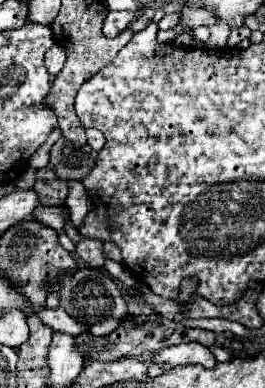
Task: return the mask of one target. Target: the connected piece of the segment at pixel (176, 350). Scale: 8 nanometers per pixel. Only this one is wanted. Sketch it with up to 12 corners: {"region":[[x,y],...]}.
{"region":[[192,342],[168,346],[152,362],[214,368],[208,346]]}

